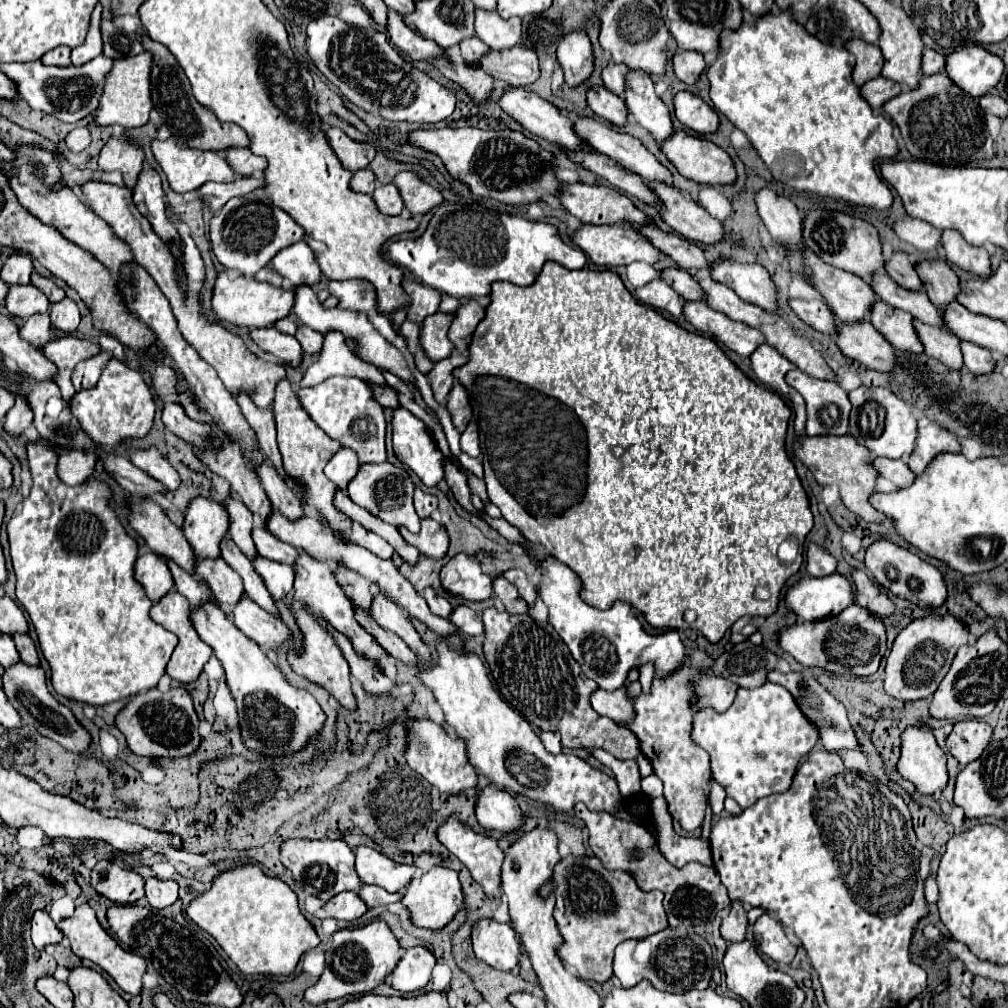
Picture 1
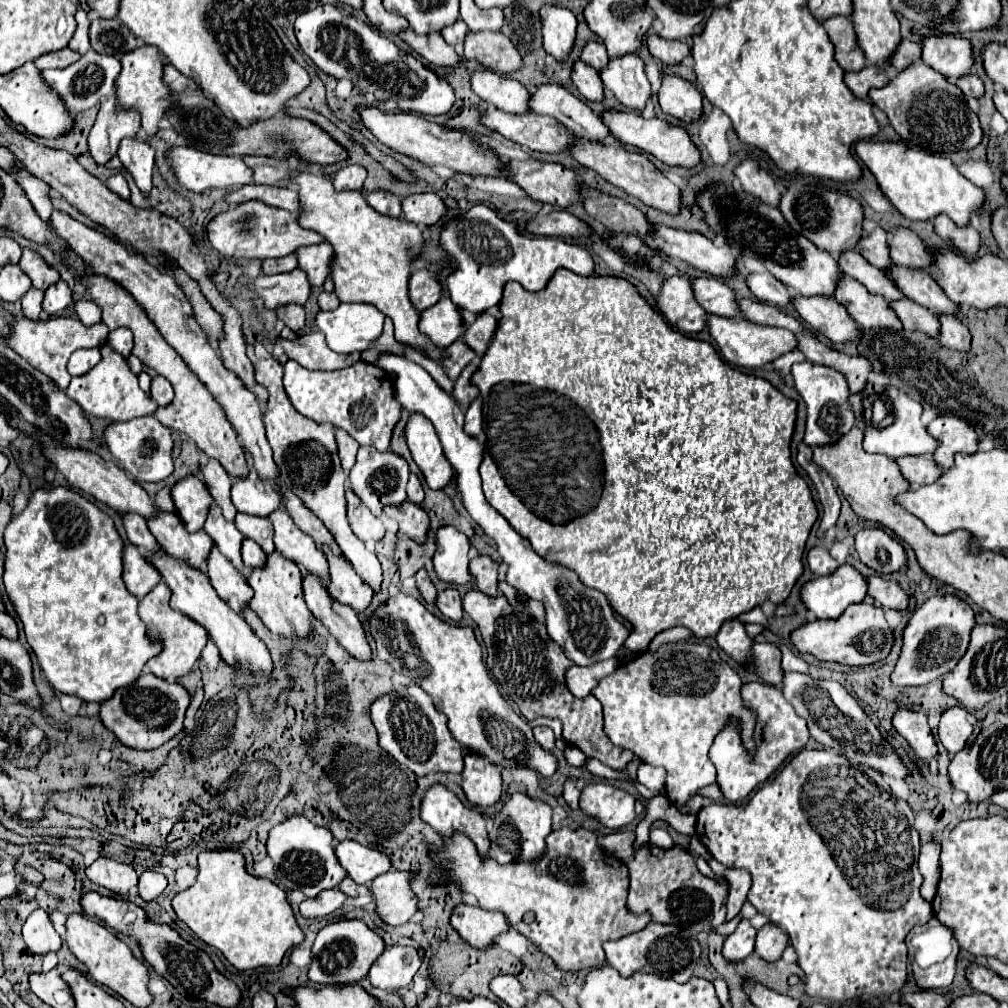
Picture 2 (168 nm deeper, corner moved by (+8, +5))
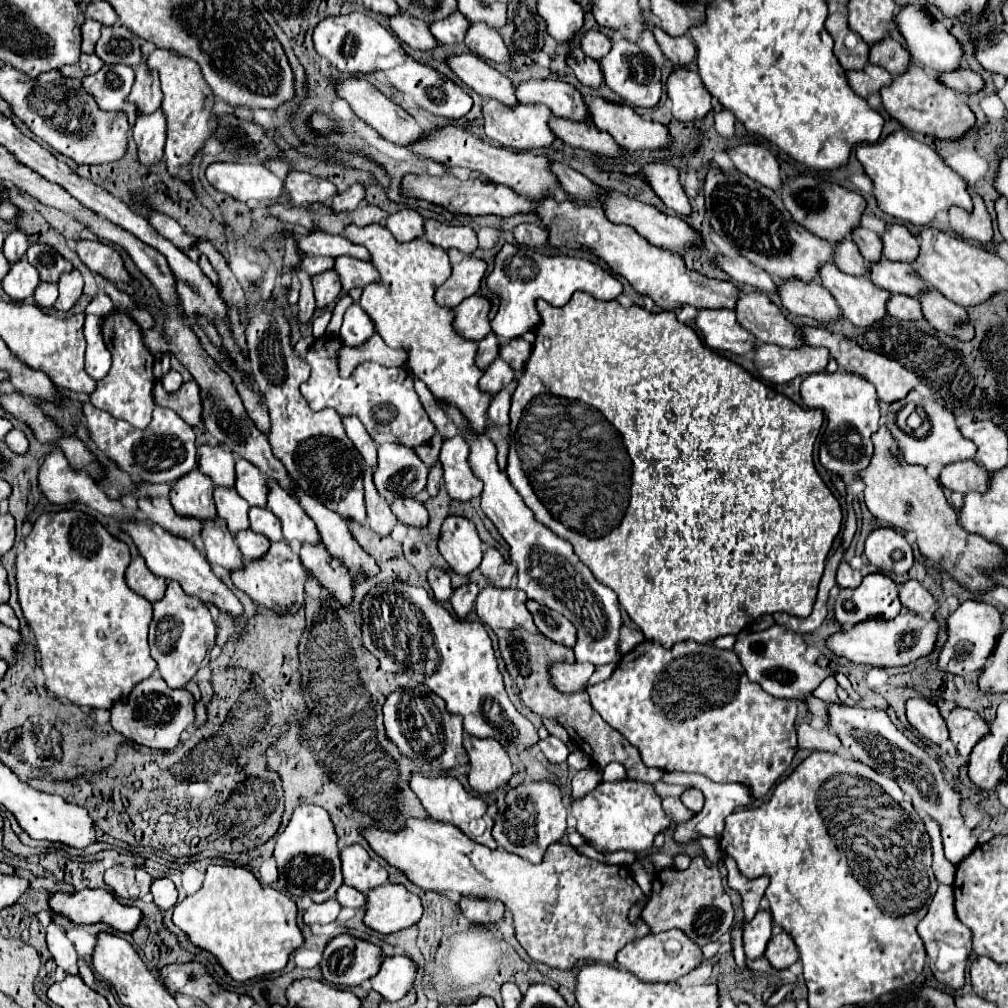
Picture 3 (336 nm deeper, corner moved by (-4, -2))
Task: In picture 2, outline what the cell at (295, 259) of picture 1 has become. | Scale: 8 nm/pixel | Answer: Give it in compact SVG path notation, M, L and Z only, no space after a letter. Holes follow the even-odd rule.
M329 242L297 248L297 268L307 274L307 280L313 288L323 286L323 280L329 276L329 262L333 258L333 248Z

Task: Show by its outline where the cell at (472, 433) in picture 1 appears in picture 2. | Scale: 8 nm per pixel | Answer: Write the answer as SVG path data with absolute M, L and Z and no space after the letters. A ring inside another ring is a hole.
M475 398L471 402L471 406L465 412L465 434L477 438L481 443L485 443L486 436L483 430L483 417L482 417L482 400Z

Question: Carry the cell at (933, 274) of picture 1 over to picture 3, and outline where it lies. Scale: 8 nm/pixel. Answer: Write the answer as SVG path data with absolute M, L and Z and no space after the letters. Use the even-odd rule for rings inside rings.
M887 223L881 241L883 241L883 257L889 261L913 263L915 257L919 255L917 237L913 237L905 225Z

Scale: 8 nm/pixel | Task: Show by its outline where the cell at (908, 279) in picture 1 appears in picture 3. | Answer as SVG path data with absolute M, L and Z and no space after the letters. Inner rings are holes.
M857 225L857 227L851 231L851 235L853 235L853 241L857 243L861 255L863 255L869 263L875 263L875 261L881 259L881 247L883 247L883 243L881 243L881 237L879 237L877 233L865 229L863 225Z

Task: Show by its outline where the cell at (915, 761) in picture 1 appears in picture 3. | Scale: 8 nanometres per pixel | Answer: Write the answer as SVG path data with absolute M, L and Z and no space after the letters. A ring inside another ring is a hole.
M909 699L907 719L921 735L925 735L933 743L943 743L949 739L945 719L939 715L937 705L929 699Z

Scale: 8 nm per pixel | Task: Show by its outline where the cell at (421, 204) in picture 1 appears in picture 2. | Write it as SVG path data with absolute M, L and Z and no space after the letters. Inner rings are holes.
M433 192L411 194L411 196L403 198L403 216L405 216L405 220L409 220L413 224L431 226L431 224L439 222L439 218L443 214L445 214L445 204Z

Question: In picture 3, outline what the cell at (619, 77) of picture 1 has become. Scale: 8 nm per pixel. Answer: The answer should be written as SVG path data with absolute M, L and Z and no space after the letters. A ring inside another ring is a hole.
M591 29L591 31L587 31L587 33L581 35L581 49L591 59L599 61L611 49L611 39L605 33Z

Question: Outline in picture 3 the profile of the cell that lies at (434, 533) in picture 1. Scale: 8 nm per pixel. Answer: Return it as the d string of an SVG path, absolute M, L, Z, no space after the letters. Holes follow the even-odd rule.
M397 499L391 503L391 511L397 515L397 519L405 525L413 527L425 527L429 523L427 509L419 499Z

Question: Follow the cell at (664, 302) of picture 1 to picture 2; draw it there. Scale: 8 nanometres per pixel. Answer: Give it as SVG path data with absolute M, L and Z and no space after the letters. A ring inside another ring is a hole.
M681 276L663 278L661 290L655 296L659 312L679 332L701 332L705 328L707 312L695 302L689 280Z

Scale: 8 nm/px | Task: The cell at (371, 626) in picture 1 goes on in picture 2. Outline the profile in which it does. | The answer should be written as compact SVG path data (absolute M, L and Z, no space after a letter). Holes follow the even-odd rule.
M323 548L329 560L329 594L335 600L341 600L341 604L353 608L357 614L361 614L363 610L369 608L371 598L373 598L373 590L363 584L363 580L355 574L353 566L347 560L341 560L337 556L333 556L327 548Z

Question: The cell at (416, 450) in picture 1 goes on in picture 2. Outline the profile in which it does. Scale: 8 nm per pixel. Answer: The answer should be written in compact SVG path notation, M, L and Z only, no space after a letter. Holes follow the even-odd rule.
M411 414L405 424L403 436L415 464L425 476L427 486L433 490L447 486L453 476L453 466L449 464L449 460L445 460L433 424L429 424L429 420L425 420L425 416L421 414Z

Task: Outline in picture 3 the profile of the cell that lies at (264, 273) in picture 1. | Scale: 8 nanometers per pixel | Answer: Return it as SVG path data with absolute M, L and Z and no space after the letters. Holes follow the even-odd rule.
M309 255L307 259L303 259L303 261L299 263L299 267L305 269L307 273L311 273L311 275L317 275L317 273L321 273L321 271L333 269L333 263L335 263L333 257L311 257L311 255Z

